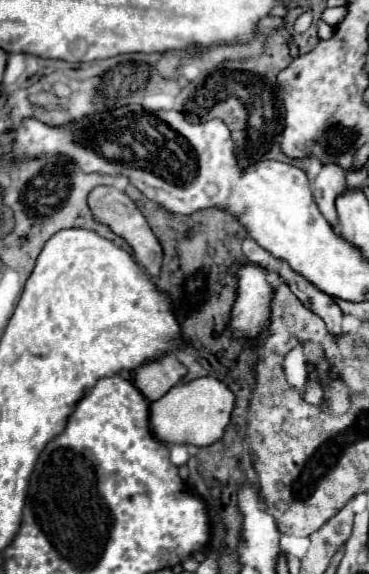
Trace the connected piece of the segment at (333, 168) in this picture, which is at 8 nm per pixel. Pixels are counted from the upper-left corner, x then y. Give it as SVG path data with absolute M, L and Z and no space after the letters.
M322 165L314 185L312 185L312 193L314 199L322 211L322 215L334 225L336 223L336 207L334 207L334 199L346 189L346 181L344 181L344 169L340 165Z

